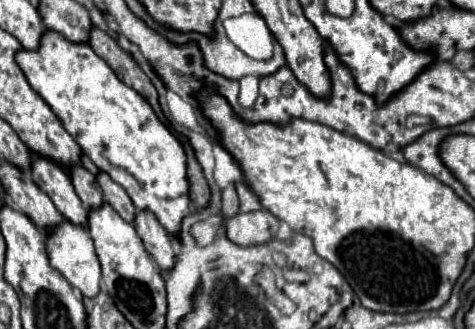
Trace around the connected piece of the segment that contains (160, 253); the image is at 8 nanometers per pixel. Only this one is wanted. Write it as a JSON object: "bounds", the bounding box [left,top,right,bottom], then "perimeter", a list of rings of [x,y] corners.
{"bounds":[133,210,175,270],"perimeter":[[[139,210],[135,214],[133,226],[137,234],[141,236],[143,246],[149,252],[149,256],[155,258],[159,270],[169,270],[175,262],[175,250],[169,242],[169,234],[159,224],[159,220],[149,210]]]}

